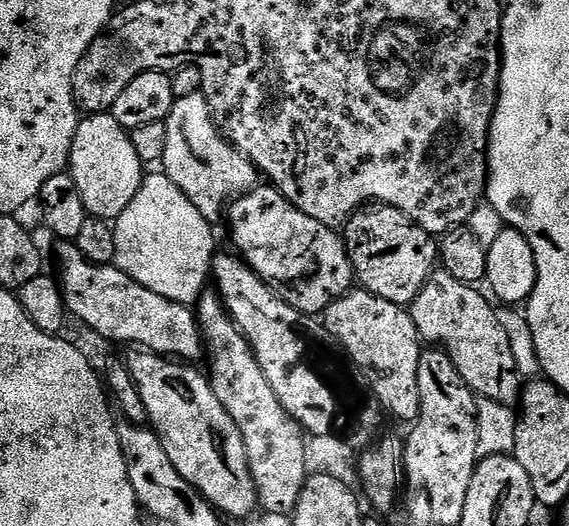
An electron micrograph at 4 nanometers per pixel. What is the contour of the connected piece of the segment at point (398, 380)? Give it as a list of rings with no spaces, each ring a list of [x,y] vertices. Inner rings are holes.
[[[350,290],[345,296],[340,296],[335,302],[331,302],[331,306],[323,314],[323,323],[326,324],[331,330],[331,334],[341,343],[342,349],[358,364],[361,368],[366,368],[371,375],[374,376],[374,380],[371,380],[373,393],[379,398],[382,409],[386,413],[389,412],[397,420],[409,420],[408,422],[416,421],[419,410],[421,409],[421,403],[419,402],[419,358],[423,351],[423,341],[421,335],[415,330],[415,322],[409,317],[408,311],[402,305],[395,302],[387,302],[387,298],[379,298],[375,294],[366,292],[364,290]]]

